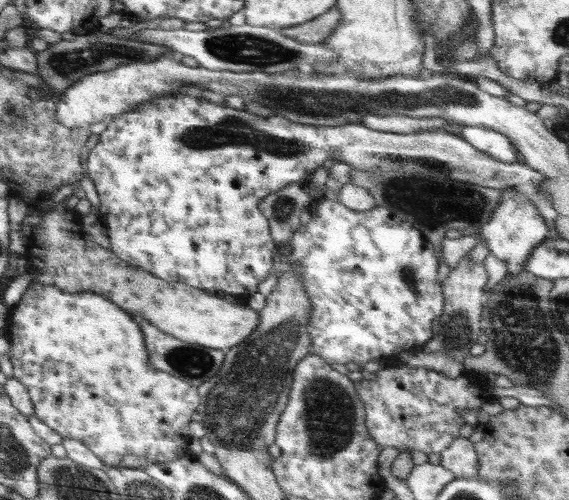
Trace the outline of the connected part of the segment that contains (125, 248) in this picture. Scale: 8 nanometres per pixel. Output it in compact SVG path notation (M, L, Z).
M165 96L161 99L147 100L139 104L133 111L116 116L108 121L107 128L100 134L99 142L93 147L84 163L88 170L88 177L93 180L95 189L100 197L101 207L98 212L98 220L104 224L110 239L111 251L124 262L135 267L151 272L168 282L183 282L184 284L221 294L225 300L233 304L244 305L237 296L247 298L257 292L257 285L264 281L270 274L273 265L273 250L275 242L271 238L270 226L267 218L259 209L259 203L263 198L271 195L289 183L301 182L307 184L310 175L313 175L317 167L322 166L325 160L332 159L335 162L345 162L350 168L361 170L395 171L405 177L435 178L443 180L464 181L472 184L503 190L509 187L531 189L534 185L541 187L545 175L531 169L525 163L505 163L487 155L487 153L473 147L463 139L455 129L441 129L433 131L420 131L410 134L391 133L385 131L373 131L360 123L348 123L344 126L325 127L308 126L295 123L283 118L283 116L262 116L249 113L246 110L233 109L225 105L209 102L194 96Z

